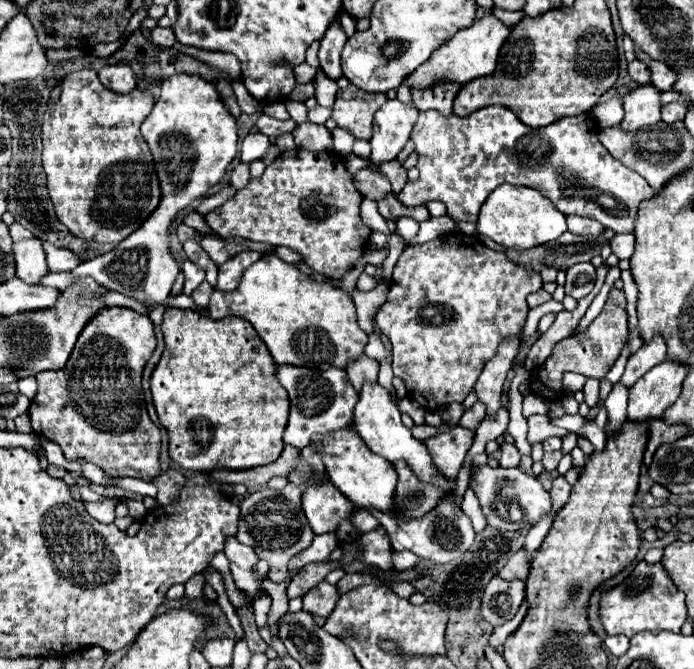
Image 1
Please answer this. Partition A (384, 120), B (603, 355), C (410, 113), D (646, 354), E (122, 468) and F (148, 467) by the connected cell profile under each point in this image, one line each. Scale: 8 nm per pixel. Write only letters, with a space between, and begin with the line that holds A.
A C
B
D
E F

